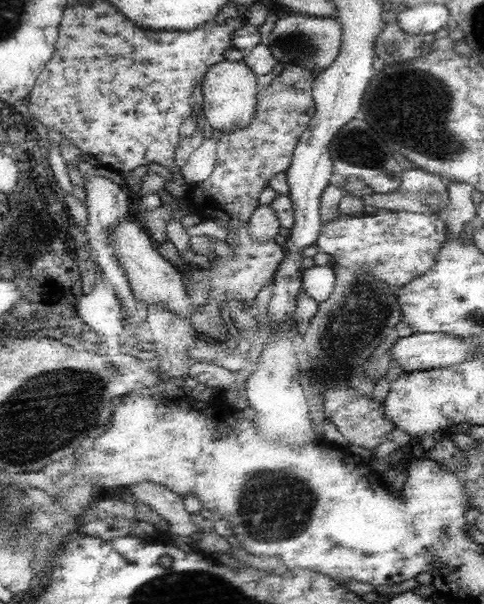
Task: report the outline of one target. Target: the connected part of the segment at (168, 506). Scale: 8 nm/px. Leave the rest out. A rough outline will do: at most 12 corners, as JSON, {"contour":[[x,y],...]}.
{"contour":[[151,480],[129,484],[132,497],[169,522],[170,535],[196,531],[183,499]]}

